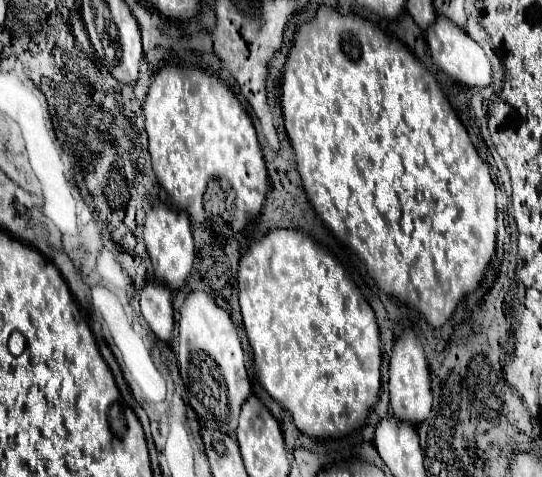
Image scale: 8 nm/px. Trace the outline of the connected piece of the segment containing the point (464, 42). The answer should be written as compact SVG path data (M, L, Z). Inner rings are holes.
M439 16L435 24L431 24L431 28L427 30L427 44L431 50L433 62L455 82L469 88L485 88L491 84L491 64L489 64L487 54L475 40L467 36L465 30L455 26L451 20Z

